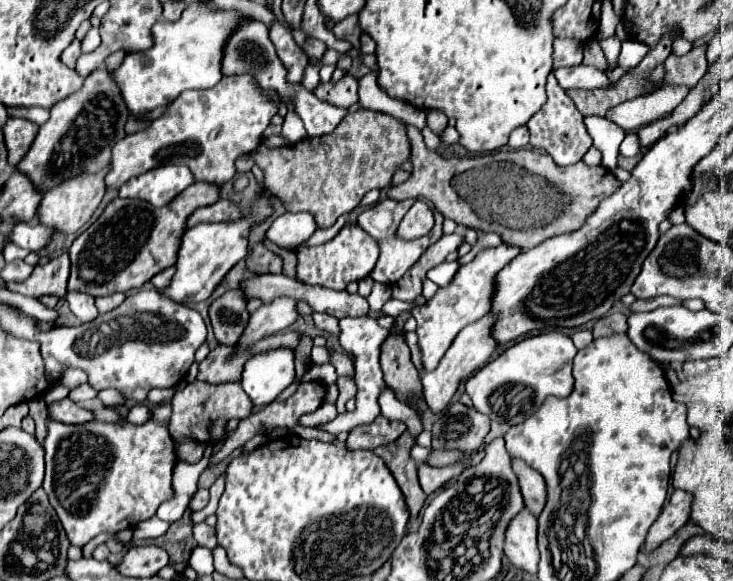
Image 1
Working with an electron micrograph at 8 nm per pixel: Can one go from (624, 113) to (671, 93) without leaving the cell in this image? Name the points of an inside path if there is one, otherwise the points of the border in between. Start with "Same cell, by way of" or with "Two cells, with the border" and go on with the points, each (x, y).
Same cell, by way of (639, 113)

